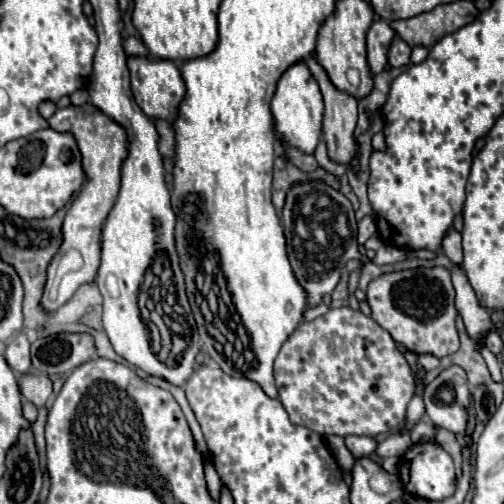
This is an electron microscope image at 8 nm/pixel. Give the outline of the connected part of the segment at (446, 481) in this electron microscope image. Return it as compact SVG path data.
M419 442L413 444L399 462L399 480L407 494L419 496L425 500L443 500L453 496L457 486L457 470L449 452L445 452L437 442Z

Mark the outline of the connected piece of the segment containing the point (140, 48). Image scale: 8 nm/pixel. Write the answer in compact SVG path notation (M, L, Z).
M129 36L123 40L123 48L127 56L149 56L145 44L137 36Z

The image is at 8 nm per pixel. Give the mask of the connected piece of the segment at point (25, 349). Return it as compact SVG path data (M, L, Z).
M21 332L17 338L11 340L11 344L5 350L5 360L11 366L13 372L17 374L29 374L31 372L31 352L29 352L31 344L25 338L25 334Z

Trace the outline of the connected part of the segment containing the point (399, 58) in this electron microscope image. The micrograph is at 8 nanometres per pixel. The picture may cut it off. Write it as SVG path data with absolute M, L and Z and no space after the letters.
M395 36L391 50L389 50L389 66L403 68L409 64L409 56L411 56L411 46L407 46L407 42L403 42L399 36Z

